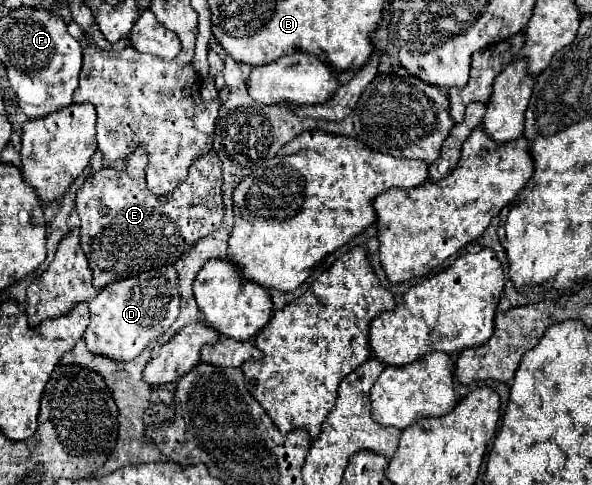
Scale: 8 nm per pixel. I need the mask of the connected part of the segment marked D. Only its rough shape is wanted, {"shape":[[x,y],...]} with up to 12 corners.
{"shape":[[176,267],[88,301],[88,349],[132,361],[178,319]]}

